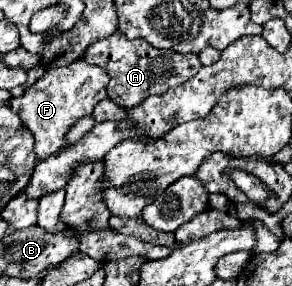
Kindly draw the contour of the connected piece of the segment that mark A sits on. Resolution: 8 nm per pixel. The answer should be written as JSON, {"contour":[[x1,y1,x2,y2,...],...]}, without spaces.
{"contour":[[114,31,110,37,92,43,88,47,88,53,84,53,84,59,90,65,102,67,110,75,108,97,126,109,140,105,150,95,162,95,164,91,178,87,180,83,188,81,188,77,194,77,202,67,198,55,180,55,176,51,160,51,148,45,146,41,140,41,140,39,130,41,120,31]]}

